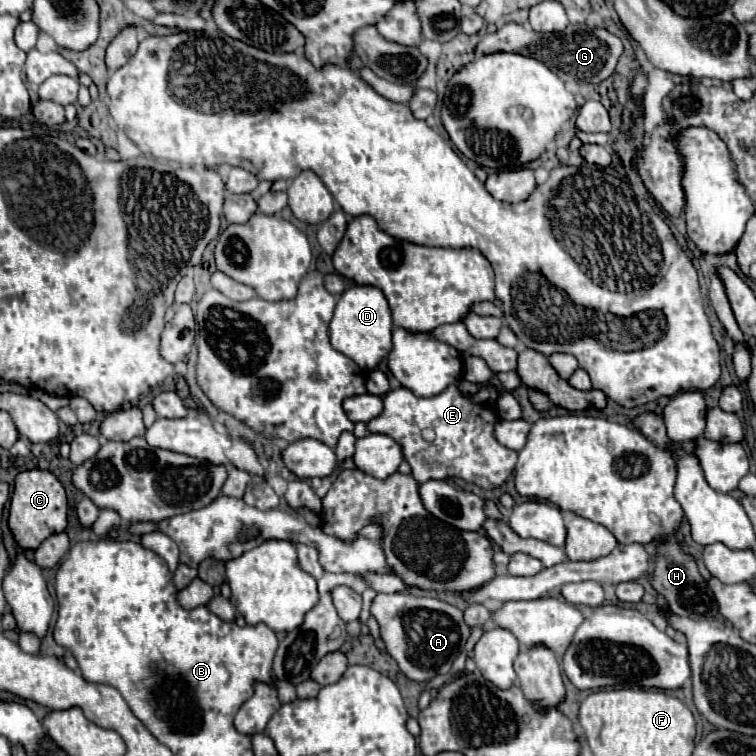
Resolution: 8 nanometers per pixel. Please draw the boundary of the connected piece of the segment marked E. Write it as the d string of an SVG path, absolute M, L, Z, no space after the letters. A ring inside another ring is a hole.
M455 384L445 388L441 394L433 398L421 398L415 396L411 390L397 388L397 390L389 390L389 394L385 394L381 400L383 400L383 412L373 420L369 420L367 428L369 432L391 436L401 444L403 456L411 464L417 482L427 482L431 478L439 478L439 480L463 478L467 482L491 490L501 486L513 472L517 462L517 452L501 446L493 438L493 426L499 418L497 410L483 404L475 406L471 398L461 394ZM423 428L435 430L437 436L433 442L421 440ZM473 435L475 440L479 435L479 442L473 442L473 446L479 450L472 450L465 445L468 444L465 440Z

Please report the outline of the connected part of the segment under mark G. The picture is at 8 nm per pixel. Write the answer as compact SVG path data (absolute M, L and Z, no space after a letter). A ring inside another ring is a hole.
M569 24L563 32L549 34L537 34L531 28L523 26L503 26L497 32L487 34L479 42L479 52L517 52L523 56L531 56L547 64L547 68L553 70L563 82L575 84L599 84L613 72L609 68L609 46L603 40L599 40L591 30L585 32L585 28L579 24Z

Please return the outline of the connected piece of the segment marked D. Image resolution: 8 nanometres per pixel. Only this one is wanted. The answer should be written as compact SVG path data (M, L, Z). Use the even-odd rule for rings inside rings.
M351 286L347 288L335 308L329 324L329 336L335 350L349 356L361 370L373 370L393 348L391 344L393 320L383 292L375 286Z

